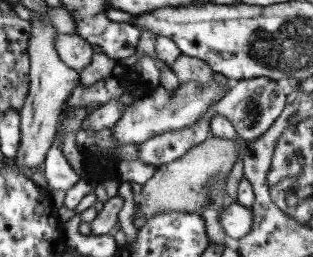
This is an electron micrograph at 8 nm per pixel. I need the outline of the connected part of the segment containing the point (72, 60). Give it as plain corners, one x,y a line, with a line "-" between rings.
55,34
53,47
55,47
59,59
78,73
91,62
93,48
77,35

